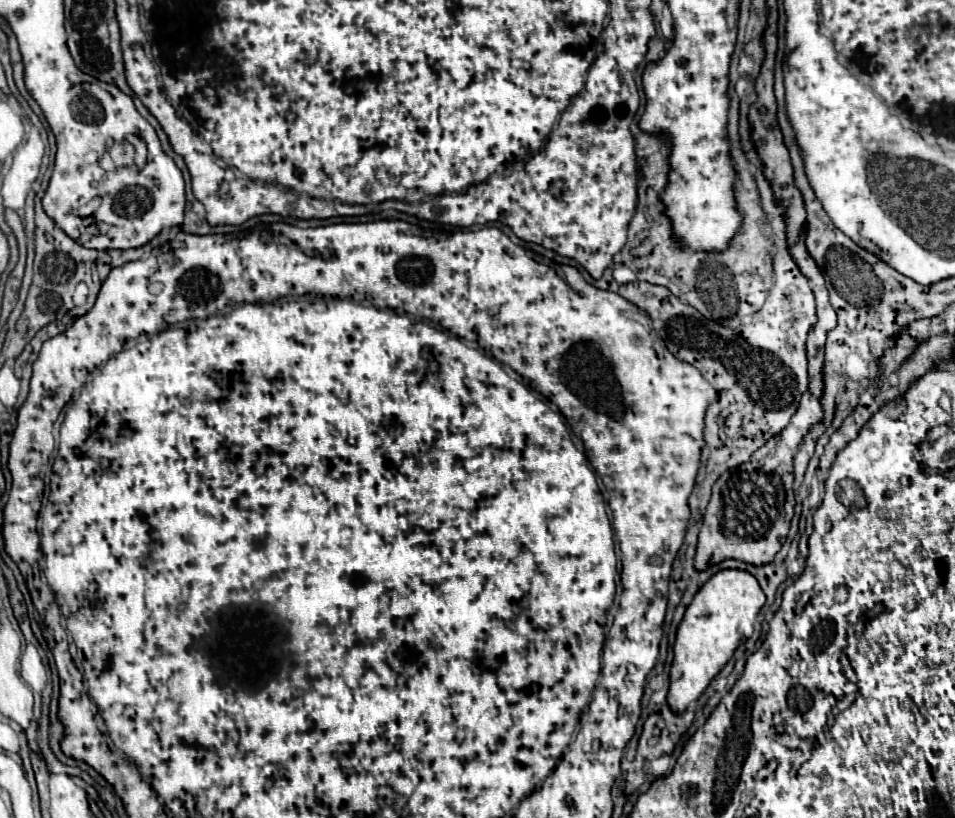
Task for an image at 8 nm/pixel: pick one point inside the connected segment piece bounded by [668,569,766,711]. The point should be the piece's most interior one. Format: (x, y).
(722, 614)

